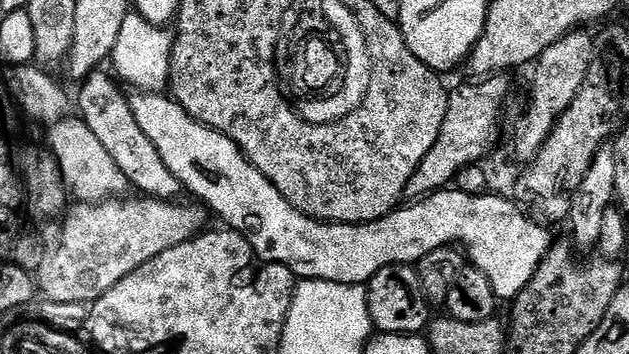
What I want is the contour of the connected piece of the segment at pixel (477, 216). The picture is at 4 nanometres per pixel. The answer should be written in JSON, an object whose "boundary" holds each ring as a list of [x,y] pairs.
{"boundary":[[[134,92],[129,100],[136,124],[156,144],[160,160],[168,164],[168,172],[178,183],[191,190],[213,217],[222,218],[223,227],[243,234],[263,263],[284,264],[295,279],[366,286],[380,268],[417,264],[428,252],[457,244],[472,265],[492,280],[498,299],[513,300],[550,251],[549,229],[535,222],[517,201],[509,202],[495,192],[466,194],[447,188],[399,205],[380,220],[360,224],[321,222],[284,200],[276,184],[246,159],[233,138],[199,122],[173,97],[162,92]]]}

